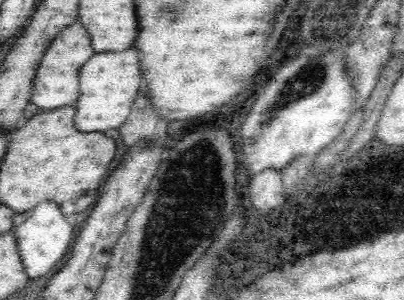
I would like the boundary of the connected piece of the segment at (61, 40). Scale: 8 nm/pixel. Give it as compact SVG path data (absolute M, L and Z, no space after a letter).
M76 21L73 25L65 27L48 44L47 51L36 65L35 79L28 102L35 103L39 111L51 111L75 103L75 99L79 99L79 69L83 67L83 63L91 59L91 55L95 55L95 50L92 49L91 38L88 37L83 24Z

